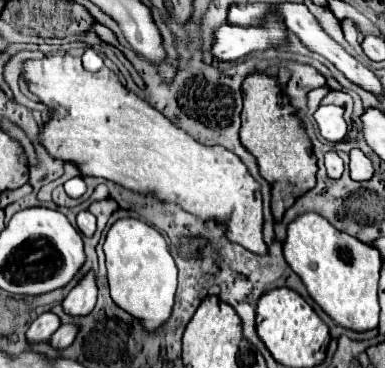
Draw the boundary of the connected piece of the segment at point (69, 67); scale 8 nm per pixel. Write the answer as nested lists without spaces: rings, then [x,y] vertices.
[[[65,53],[65,55],[45,55],[43,59],[25,61],[25,63],[23,63],[23,79],[27,81],[29,91],[31,91],[33,95],[37,95],[37,97],[41,99],[43,105],[49,107],[49,113],[51,113],[51,115],[49,115],[49,119],[41,125],[39,141],[41,141],[41,145],[49,151],[51,157],[61,159],[61,161],[67,161],[67,163],[73,163],[73,165],[81,171],[81,175],[103,177],[103,179],[109,179],[109,181],[113,181],[113,183],[117,183],[117,185],[121,185],[121,187],[125,187],[125,189],[129,189],[129,191],[135,191],[135,193],[141,193],[141,195],[153,195],[153,197],[157,197],[159,201],[175,203],[175,205],[179,205],[181,209],[189,211],[191,215],[195,215],[195,217],[199,217],[199,219],[203,219],[203,221],[213,219],[213,221],[217,221],[217,223],[225,223],[225,233],[229,231],[229,233],[227,233],[227,239],[229,239],[229,241],[239,243],[239,245],[243,245],[245,249],[249,249],[251,253],[257,253],[257,255],[267,255],[267,253],[269,253],[269,251],[267,251],[267,245],[265,245],[265,241],[263,241],[263,233],[261,233],[261,229],[263,229],[263,213],[261,213],[261,191],[259,191],[259,183],[249,175],[247,167],[241,163],[241,159],[239,159],[235,153],[231,153],[231,151],[227,151],[225,147],[219,147],[219,145],[215,145],[215,147],[201,145],[199,141],[195,141],[193,137],[189,137],[183,129],[175,127],[165,115],[161,115],[161,113],[159,113],[155,107],[151,107],[147,101],[139,99],[133,91],[129,91],[127,87],[123,87],[121,81],[117,79],[117,75],[115,75],[111,69],[103,67],[101,71],[91,73],[91,71],[83,69],[79,57],[73,57],[73,55],[69,55],[69,53]]]

